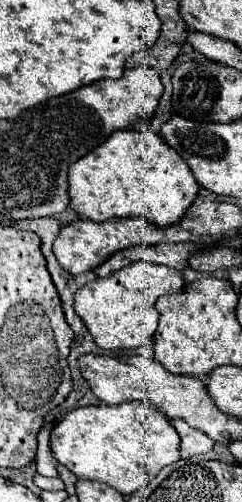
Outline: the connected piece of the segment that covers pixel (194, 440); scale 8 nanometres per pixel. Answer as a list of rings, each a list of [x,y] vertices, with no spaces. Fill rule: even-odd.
[[[174,418],[170,420],[170,424],[176,428],[176,432],[180,434],[182,438],[182,444],[180,444],[180,458],[188,458],[188,456],[196,456],[196,454],[206,454],[212,450],[214,442],[200,430],[188,426],[186,422]]]

